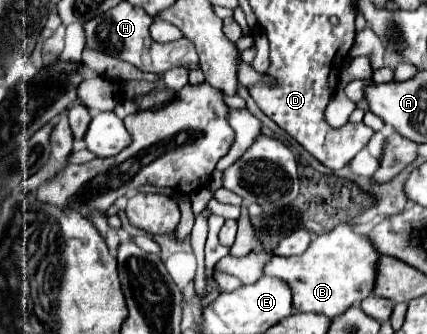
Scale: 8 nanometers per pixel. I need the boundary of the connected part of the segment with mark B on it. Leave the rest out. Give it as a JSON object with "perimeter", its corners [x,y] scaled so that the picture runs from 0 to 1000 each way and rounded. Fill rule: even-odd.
{"perimeter":[[[796,668],[782,692],[745,704],[712,763],[637,769],[618,799],[618,823],[656,829],[684,859],[693,931],[792,949],[871,883],[890,769],[895,763],[867,734],[862,710],[829,686],[829,668]]]}

